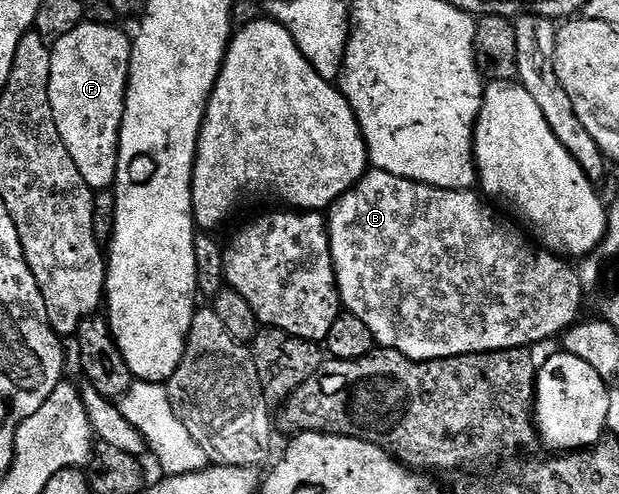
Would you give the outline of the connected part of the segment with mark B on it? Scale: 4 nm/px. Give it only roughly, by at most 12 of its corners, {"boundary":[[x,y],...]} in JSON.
{"boundary":[[371,169],[329,209],[342,306],[417,360],[580,318],[474,190]]}

